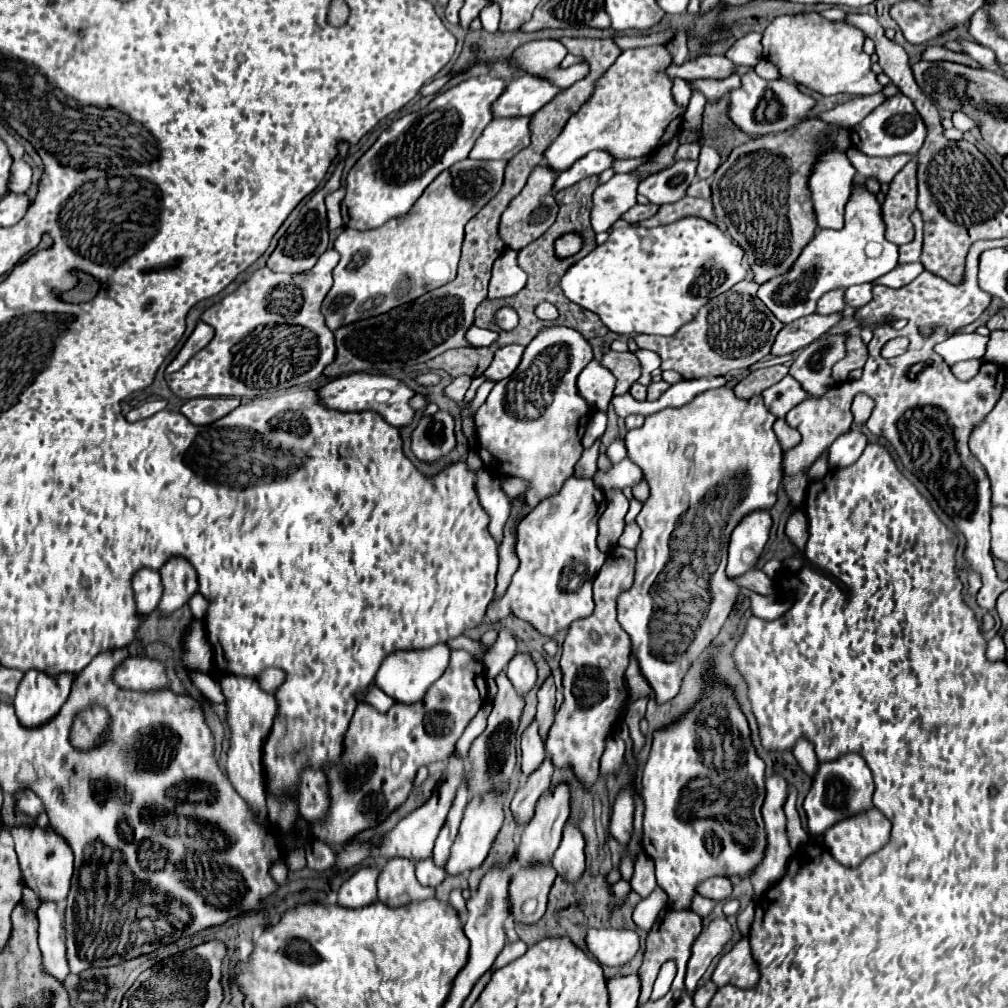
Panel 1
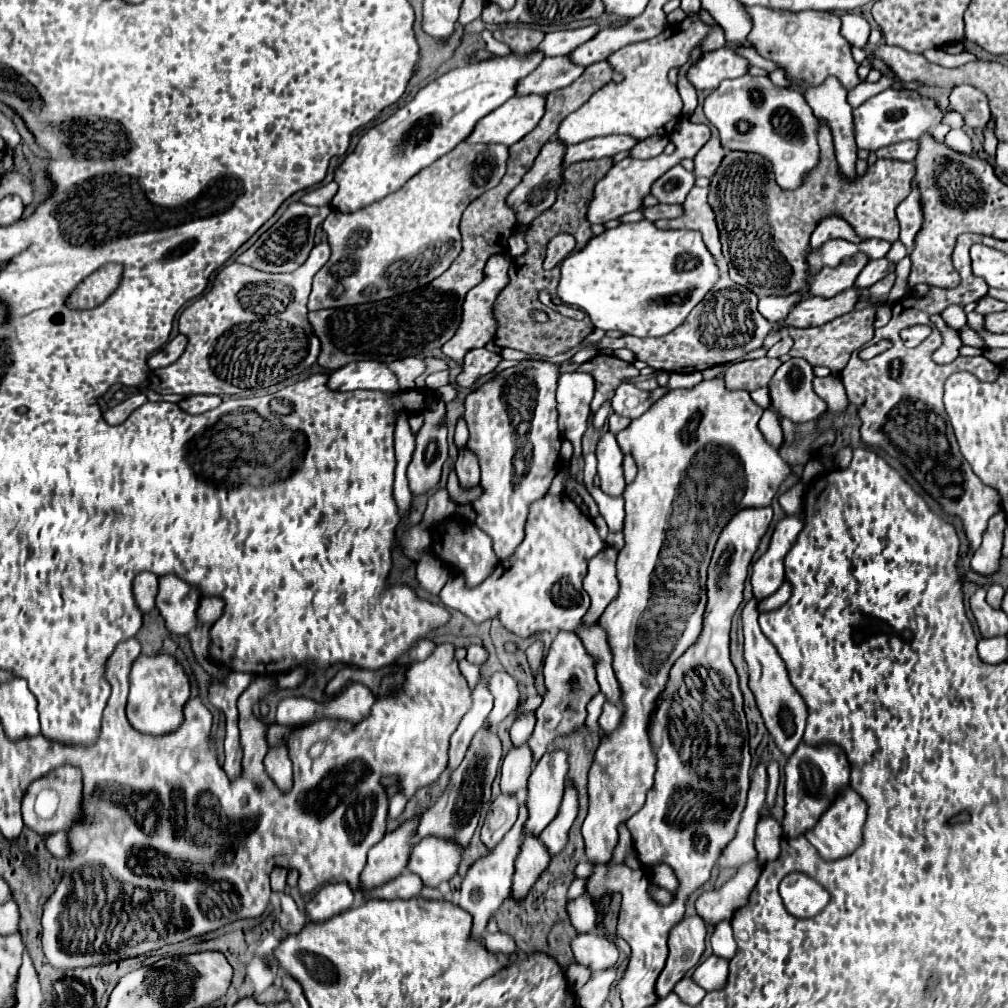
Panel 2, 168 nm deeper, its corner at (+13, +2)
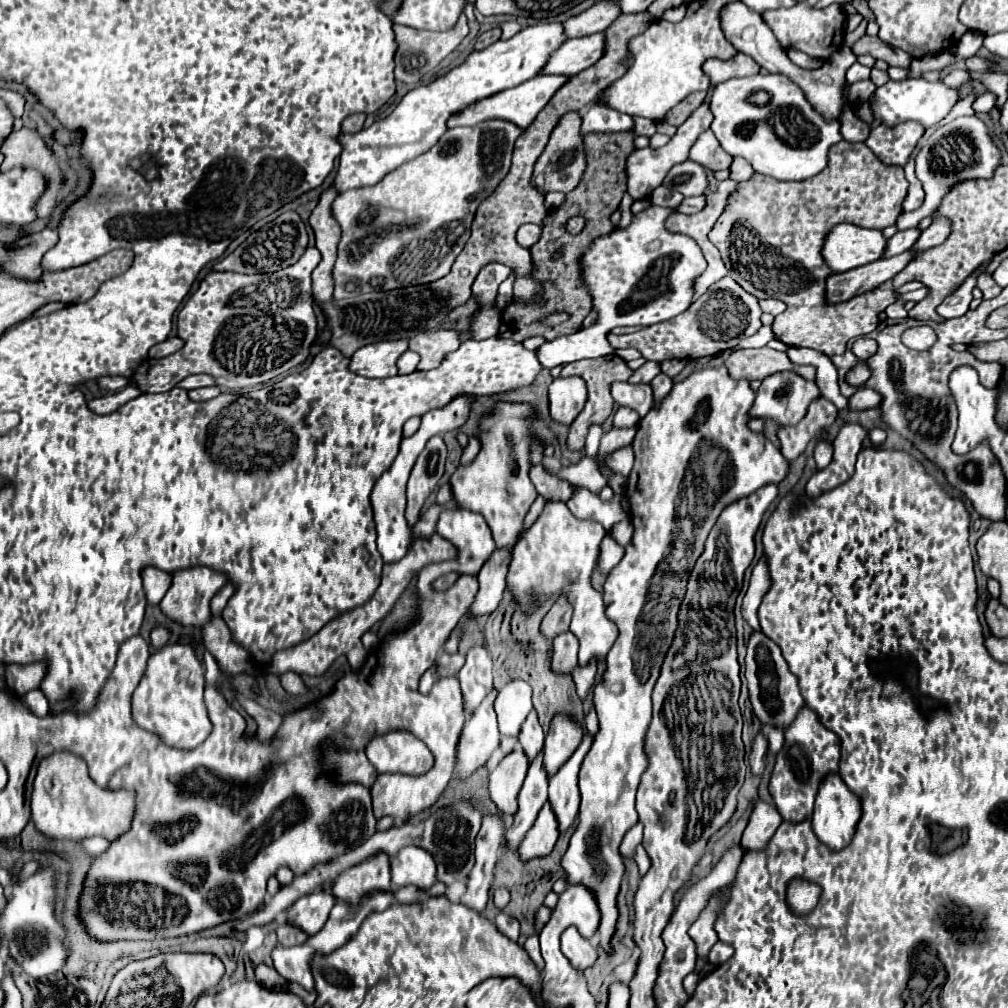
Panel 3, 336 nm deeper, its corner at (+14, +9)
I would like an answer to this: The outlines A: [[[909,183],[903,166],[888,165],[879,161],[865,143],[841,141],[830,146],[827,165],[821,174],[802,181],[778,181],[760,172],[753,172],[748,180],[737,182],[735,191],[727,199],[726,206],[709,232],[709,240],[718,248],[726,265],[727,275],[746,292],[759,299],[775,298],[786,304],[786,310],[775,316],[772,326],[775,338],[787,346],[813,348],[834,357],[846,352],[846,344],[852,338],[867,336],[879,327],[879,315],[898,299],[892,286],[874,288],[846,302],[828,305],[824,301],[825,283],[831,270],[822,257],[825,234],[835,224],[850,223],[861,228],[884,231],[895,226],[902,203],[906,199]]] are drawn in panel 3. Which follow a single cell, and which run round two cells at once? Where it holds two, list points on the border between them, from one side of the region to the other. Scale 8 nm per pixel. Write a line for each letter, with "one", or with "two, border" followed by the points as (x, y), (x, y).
A: one

